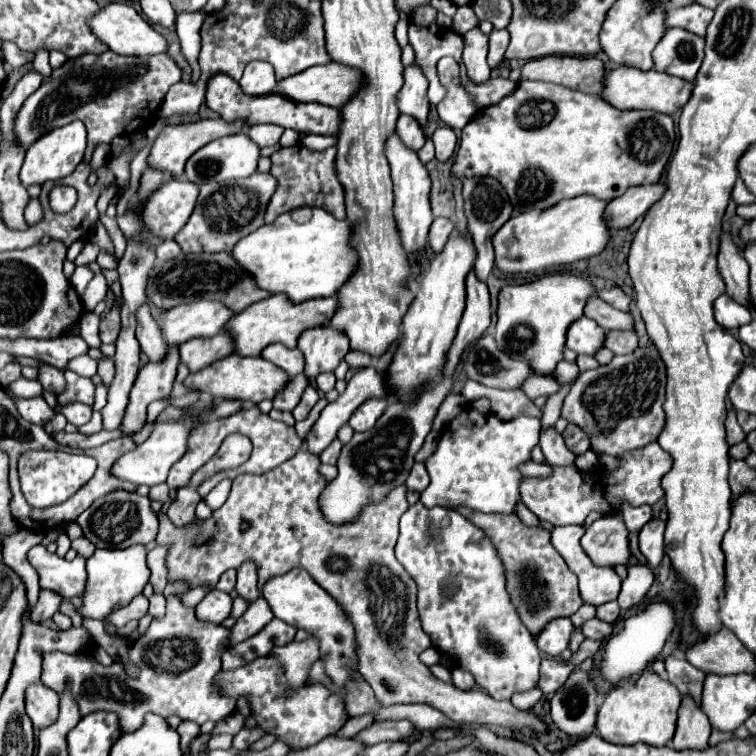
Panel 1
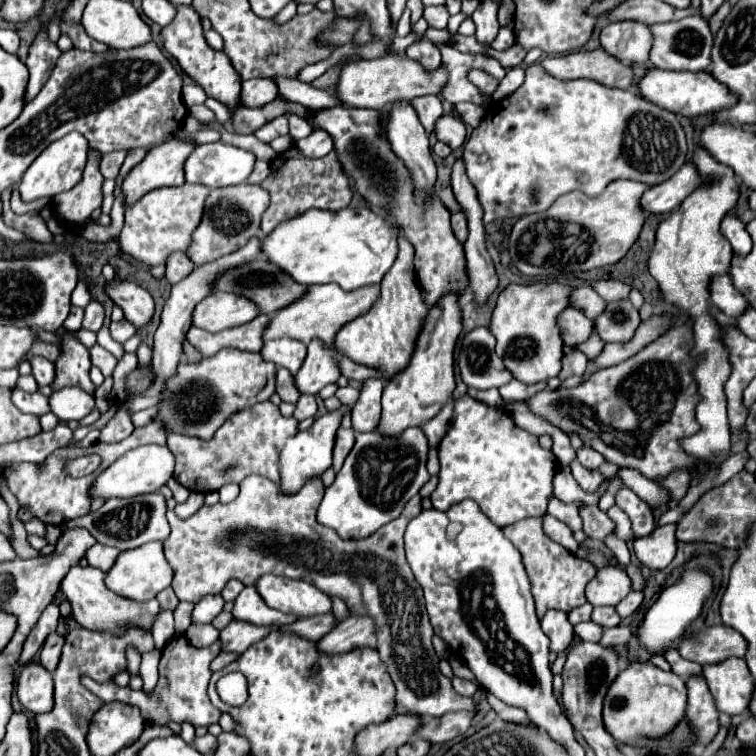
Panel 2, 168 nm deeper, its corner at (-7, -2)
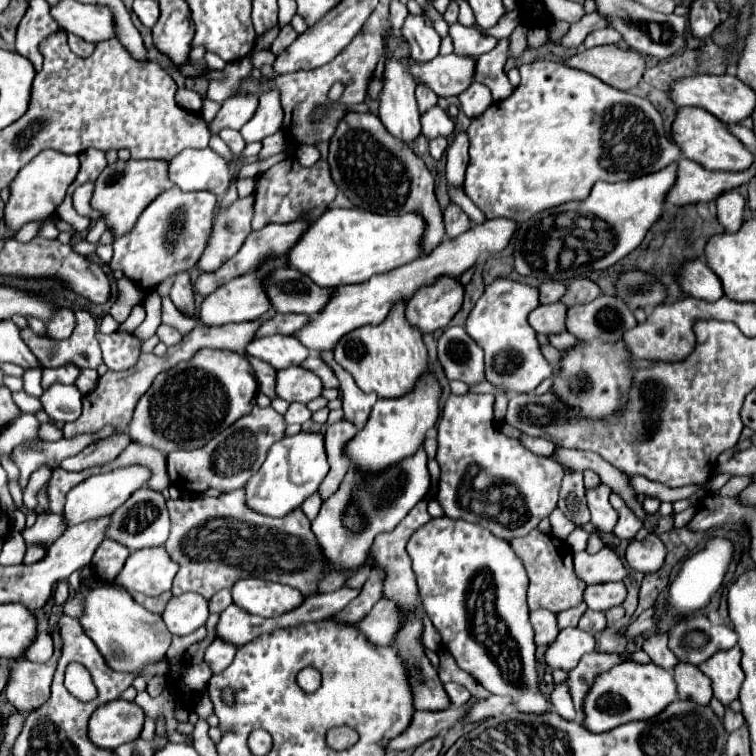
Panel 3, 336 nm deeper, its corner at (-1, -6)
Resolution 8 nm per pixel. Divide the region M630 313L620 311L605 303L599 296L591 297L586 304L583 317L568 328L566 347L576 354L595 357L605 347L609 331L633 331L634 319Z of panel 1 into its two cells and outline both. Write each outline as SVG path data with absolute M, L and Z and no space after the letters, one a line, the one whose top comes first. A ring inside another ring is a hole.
M599 296L591 297L591 300L586 304L583 316L596 321L600 327L605 331L633 331L634 332L634 319L630 313L620 311L616 308L605 303Z
M580 317L568 328L566 347L576 354L595 357L605 347L607 331L588 317Z

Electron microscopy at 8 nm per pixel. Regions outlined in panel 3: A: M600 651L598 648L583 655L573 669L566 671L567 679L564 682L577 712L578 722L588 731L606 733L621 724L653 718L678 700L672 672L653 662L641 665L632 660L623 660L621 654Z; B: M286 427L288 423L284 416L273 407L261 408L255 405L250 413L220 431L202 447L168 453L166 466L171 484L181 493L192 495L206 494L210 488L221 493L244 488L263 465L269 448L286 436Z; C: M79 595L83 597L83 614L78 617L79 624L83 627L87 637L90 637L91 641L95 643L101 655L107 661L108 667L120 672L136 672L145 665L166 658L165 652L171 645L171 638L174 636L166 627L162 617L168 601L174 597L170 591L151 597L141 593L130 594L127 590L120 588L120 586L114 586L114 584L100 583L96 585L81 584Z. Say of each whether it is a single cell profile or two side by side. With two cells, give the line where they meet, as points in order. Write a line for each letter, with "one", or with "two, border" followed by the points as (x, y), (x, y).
A: two, border (623, 662), (605, 670), (592, 682), (582, 703), (583, 721), (586, 726)
B: one
C: two, border (132, 594), (140, 604), (152, 612), (161, 614)

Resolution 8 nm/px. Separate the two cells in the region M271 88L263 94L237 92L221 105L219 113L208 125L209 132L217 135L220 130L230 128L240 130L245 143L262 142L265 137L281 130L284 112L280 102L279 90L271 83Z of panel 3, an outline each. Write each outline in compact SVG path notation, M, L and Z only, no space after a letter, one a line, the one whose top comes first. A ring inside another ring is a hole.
M271 83L268 92L260 94L255 115L240 129L245 143L262 142L265 137L281 130L284 112L280 102L279 90Z
M237 92L236 95L229 97L229 99L221 105L221 109L218 111L219 113L217 113L217 116L208 125L209 132L211 132L212 135L217 135L220 130L227 127L233 130L242 129L243 125L255 115L259 101L260 94L258 93Z

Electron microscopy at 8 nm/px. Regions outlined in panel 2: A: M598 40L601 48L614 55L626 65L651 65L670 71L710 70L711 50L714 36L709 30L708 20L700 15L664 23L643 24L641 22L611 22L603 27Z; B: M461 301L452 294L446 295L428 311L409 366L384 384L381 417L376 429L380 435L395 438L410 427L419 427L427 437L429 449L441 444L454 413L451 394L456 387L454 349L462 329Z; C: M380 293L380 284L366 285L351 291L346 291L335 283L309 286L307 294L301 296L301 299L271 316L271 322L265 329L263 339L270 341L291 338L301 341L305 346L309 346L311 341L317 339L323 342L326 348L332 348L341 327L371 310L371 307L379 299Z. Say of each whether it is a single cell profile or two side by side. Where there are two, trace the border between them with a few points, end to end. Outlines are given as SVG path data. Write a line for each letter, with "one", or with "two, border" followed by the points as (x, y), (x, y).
A: two, border (648, 24), (648, 29), (651, 33), (651, 46), (648, 52), (649, 63)
B: two, border (450, 397), (438, 413), (422, 428)
C: one

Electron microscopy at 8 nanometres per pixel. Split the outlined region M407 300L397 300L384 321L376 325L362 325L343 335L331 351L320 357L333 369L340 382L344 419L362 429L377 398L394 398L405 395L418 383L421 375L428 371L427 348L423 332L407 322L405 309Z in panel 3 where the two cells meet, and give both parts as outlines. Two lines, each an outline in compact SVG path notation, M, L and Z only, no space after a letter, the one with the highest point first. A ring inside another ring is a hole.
M397 300L384 321L376 325L362 325L343 335L333 348L334 361L350 373L364 393L375 392L378 398L405 395L428 371L427 348L423 332L407 322L407 300Z
M324 351L320 357L325 360L325 363L333 369L340 382L340 394L342 397L342 410L344 411L344 419L353 422L355 428L362 429L369 419L369 415L377 401L378 396L375 392L364 393L359 389L357 383L350 373L346 373L334 361L333 351Z

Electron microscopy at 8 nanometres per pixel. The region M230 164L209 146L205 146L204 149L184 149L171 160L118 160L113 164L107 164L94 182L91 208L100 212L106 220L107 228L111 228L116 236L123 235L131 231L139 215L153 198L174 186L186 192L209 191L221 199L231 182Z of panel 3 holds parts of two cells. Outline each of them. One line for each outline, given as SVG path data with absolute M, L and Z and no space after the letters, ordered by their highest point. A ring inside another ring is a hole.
M209 146L184 149L168 160L169 180L181 191L209 191L221 199L231 182L230 164Z
M163 159L118 160L113 164L107 164L94 183L91 208L100 212L106 220L107 228L111 228L116 236L131 231L141 212L149 206L149 202L160 193L174 187L169 180L168 160Z

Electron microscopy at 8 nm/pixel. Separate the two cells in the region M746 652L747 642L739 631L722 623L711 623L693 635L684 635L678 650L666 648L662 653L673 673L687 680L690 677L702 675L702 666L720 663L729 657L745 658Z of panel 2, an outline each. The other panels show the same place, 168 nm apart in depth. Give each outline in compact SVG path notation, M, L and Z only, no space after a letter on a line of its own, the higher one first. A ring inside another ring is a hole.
M711 623L693 635L684 635L678 651L684 659L707 666L729 657L745 658L747 642L728 625Z
M666 648L662 653L667 663L671 666L673 673L678 675L678 677L682 677L683 680L702 675L702 665L684 659L677 649Z

